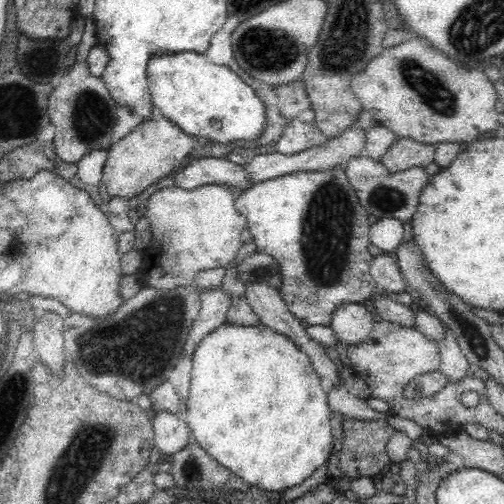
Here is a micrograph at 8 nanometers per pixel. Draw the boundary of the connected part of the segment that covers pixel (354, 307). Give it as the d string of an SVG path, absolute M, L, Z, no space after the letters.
M346 302L337 305L331 318L331 328L344 346L362 344L375 326L374 316L364 303Z

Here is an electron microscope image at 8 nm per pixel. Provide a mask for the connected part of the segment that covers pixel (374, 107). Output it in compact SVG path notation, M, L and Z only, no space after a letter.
M413 35L398 46L385 48L382 54L372 59L364 71L352 78L351 90L377 123L393 131L398 138L410 138L424 144L458 142L466 145L485 132L502 131L498 123L499 113L494 107L498 101L495 84L489 82L484 72L462 68L427 41Z

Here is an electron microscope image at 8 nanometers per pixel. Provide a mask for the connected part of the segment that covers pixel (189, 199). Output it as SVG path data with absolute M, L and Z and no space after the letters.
M174 185L151 195L145 216L152 228L152 239L139 255L142 262L135 272L141 286L168 291L178 285L196 287L193 280L198 271L228 267L242 246L240 234L247 226L246 217L235 209L235 198L228 187L220 185L190 191Z

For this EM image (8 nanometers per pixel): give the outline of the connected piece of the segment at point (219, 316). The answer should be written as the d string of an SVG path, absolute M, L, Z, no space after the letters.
M221 285L208 290L201 290L199 297L200 310L192 323L190 334L188 334L183 348L183 354L187 354L187 358L190 360L193 358L198 342L223 326L226 312L228 312L232 300L232 296L228 296Z

